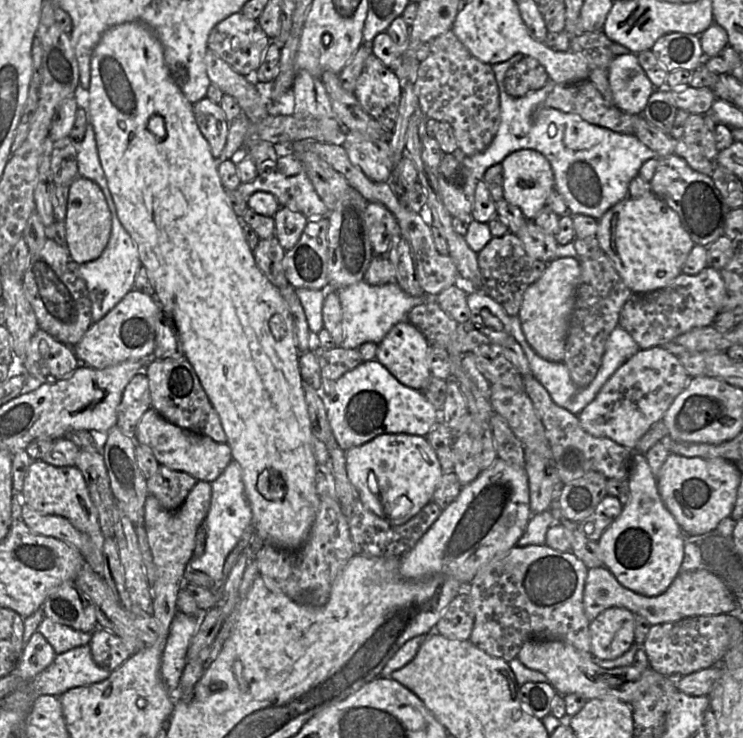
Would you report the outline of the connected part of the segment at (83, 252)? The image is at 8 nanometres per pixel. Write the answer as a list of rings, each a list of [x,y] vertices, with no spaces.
[[[76,177],[70,184],[65,220],[67,249],[75,263],[82,265],[99,258],[108,244],[111,227],[111,212],[101,188],[90,179]]]

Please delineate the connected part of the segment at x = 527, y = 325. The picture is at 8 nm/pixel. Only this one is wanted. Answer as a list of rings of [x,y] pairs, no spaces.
[[[556,258],[547,264],[542,276],[523,294],[518,313],[523,333],[533,350],[548,361],[563,362],[568,323],[579,280],[580,263],[577,258]]]

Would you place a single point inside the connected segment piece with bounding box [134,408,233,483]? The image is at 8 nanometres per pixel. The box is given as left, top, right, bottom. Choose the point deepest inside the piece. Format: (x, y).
(197, 455)

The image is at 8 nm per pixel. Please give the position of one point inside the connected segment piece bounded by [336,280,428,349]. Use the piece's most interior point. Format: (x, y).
(369, 311)

